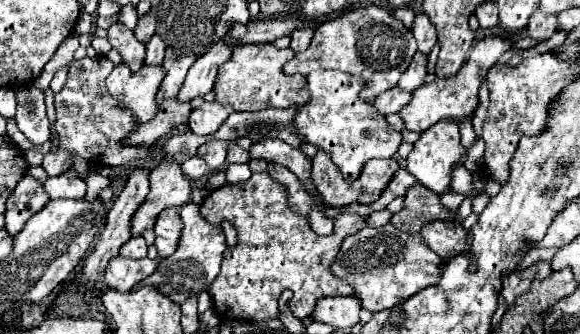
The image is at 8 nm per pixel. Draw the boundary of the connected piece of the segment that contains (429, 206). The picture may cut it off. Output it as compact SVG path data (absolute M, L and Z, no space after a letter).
M413 185L407 193L405 193L405 205L399 213L393 213L391 223L407 233L419 233L423 221L433 221L433 219L441 219L441 221L449 221L453 217L453 211L449 209L441 209L441 201L437 195L431 195L429 189L425 189L423 185Z

